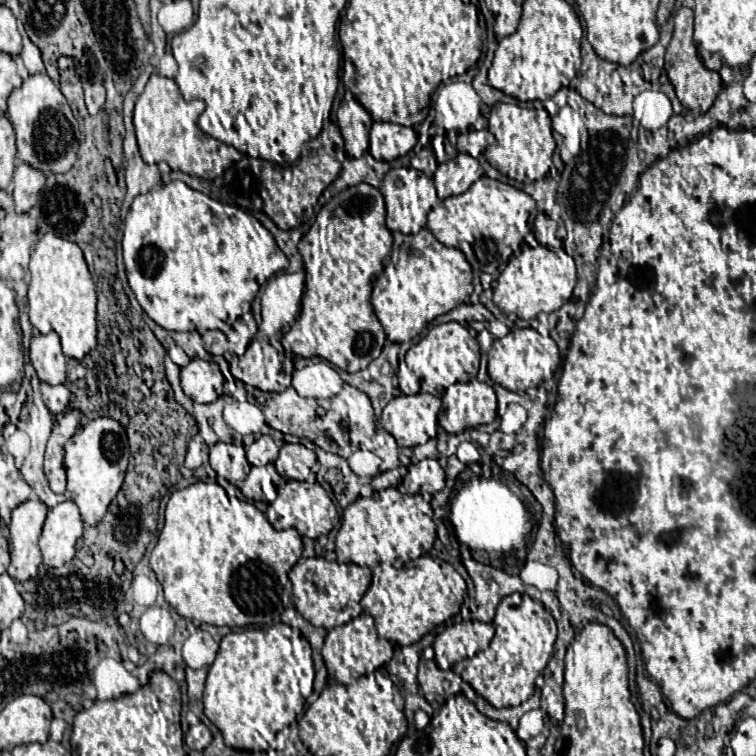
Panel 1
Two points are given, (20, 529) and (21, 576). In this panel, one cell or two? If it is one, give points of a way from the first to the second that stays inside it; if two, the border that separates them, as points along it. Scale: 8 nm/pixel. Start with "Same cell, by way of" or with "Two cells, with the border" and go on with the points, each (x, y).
Same cell, by way of (24, 553)

